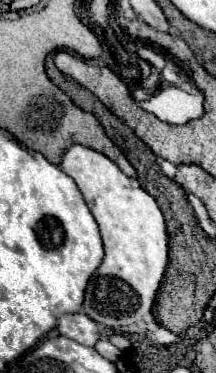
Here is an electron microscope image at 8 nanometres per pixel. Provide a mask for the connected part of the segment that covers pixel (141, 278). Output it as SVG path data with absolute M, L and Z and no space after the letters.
M71 145L63 153L61 169L75 179L101 229L105 245L105 259L87 285L83 311L105 327L139 323L141 317L151 311L167 267L169 237L157 201L135 179L129 179L109 157L91 147Z

